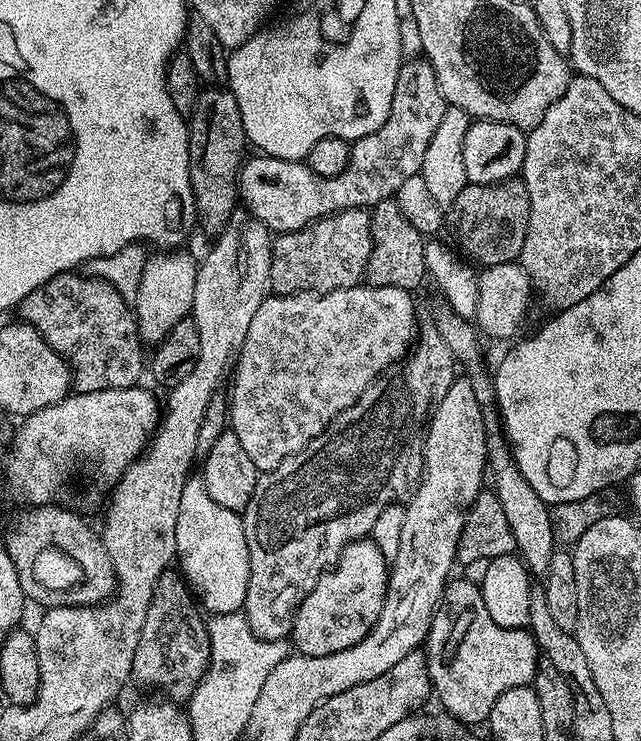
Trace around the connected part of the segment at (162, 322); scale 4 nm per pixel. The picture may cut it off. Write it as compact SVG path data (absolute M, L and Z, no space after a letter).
M164 250L161 256L149 255L144 262L142 282L138 286L138 294L134 301L136 325L140 331L141 341L145 345L155 346L178 326L192 311L194 302L194 282L196 281L197 261L192 261L188 252L180 250Z

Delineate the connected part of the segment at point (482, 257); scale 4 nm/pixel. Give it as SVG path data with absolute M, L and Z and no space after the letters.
M520 178L504 180L501 184L468 183L462 190L462 194L458 194L458 198L454 198L450 209L450 224L451 220L452 232L456 235L457 242L460 243L459 251L469 261L480 266L511 264L519 261L522 242L526 242L530 222L530 194L526 190L523 179Z

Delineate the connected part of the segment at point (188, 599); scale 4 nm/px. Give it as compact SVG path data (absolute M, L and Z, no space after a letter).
M175 571L164 572L146 610L142 638L138 638L138 650L134 650L131 679L148 688L161 688L161 693L173 702L186 702L206 674L209 658L208 626L187 581Z

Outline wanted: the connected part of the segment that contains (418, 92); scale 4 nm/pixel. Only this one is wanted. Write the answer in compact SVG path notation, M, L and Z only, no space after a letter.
M424 58L405 59L400 66L398 86L394 86L394 102L390 102L390 114L386 122L382 122L382 126L374 134L366 134L362 138L351 141L350 162L346 170L342 170L342 174L334 178L322 178L321 176L310 178L307 163L252 154L256 156L249 155L240 165L239 199L251 219L262 221L276 234L304 228L324 216L332 216L335 212L345 212L351 208L371 209L373 204L393 199L397 190L402 186L402 182L406 182L406 178L419 173L422 158L426 158L426 146L430 146L430 138L434 138L434 130L438 130L438 122L442 122L445 107L442 94L438 90L438 82L427 60Z

